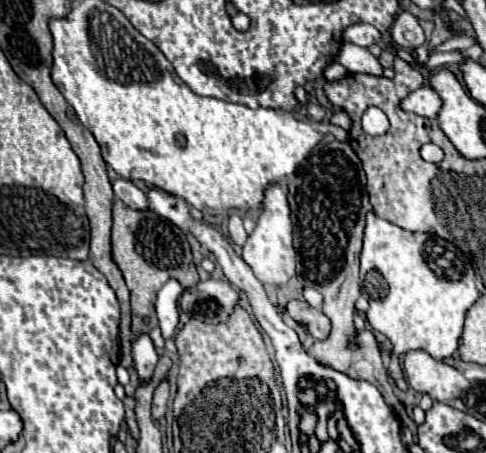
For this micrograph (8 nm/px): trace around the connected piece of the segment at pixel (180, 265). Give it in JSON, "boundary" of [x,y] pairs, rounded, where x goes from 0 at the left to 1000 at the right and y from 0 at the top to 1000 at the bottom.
{"boundary":[[[237,439],[233,448],[233,572],[253,598],[257,625],[270,642],[270,678],[274,678],[274,735],[290,731],[307,735],[323,722],[319,695],[319,656],[331,629],[344,616],[364,616],[381,638],[409,625],[405,589],[397,581],[393,545],[381,514],[348,492],[344,483],[319,475],[315,466],[282,466],[265,461],[257,448]]]}

